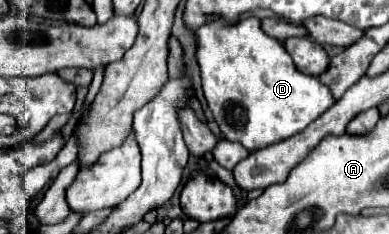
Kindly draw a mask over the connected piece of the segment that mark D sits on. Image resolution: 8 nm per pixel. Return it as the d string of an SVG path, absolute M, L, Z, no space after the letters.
M247 17L239 21L239 25L225 25L223 21L217 21L201 27L195 37L199 41L197 61L201 67L203 93L207 95L213 119L219 123L219 129L227 141L237 141L247 151L257 151L271 143L301 133L309 123L313 123L325 109L335 103L329 87L323 85L319 77L303 75L297 71L293 59L283 49L281 41L267 37L259 27L257 17Z

